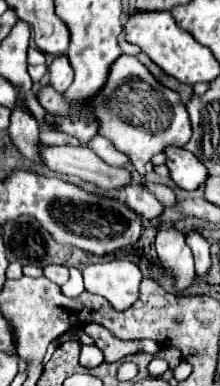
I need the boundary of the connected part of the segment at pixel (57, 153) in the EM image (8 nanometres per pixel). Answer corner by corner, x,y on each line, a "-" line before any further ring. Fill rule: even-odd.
37,143
37,147
41,161
57,173
77,175
85,181
93,181
103,189
113,189
113,187
121,189
125,183
131,183
127,171
123,171
121,167
107,165
89,147
41,145
41,143

